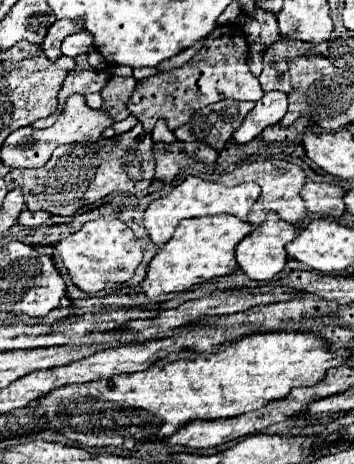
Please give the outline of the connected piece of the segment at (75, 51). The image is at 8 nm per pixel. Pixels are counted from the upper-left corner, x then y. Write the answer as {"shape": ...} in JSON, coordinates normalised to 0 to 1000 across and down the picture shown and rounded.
{"shape":[[[240,65],[212,69],[201,78],[184,82],[184,91],[172,95],[172,108],[184,121],[223,121],[223,116],[246,116],[263,103],[263,78],[251,78]]]}

